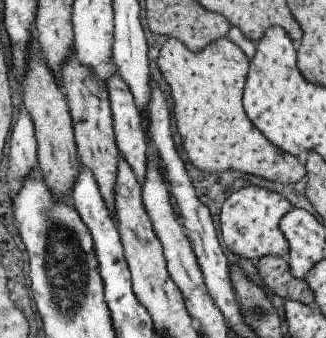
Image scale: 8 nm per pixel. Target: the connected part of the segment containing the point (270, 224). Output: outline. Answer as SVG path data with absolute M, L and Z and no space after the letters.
M246 185L230 193L220 206L220 236L224 246L240 258L260 258L272 255L288 260L288 245L278 228L279 220L291 209L290 203L278 193Z

